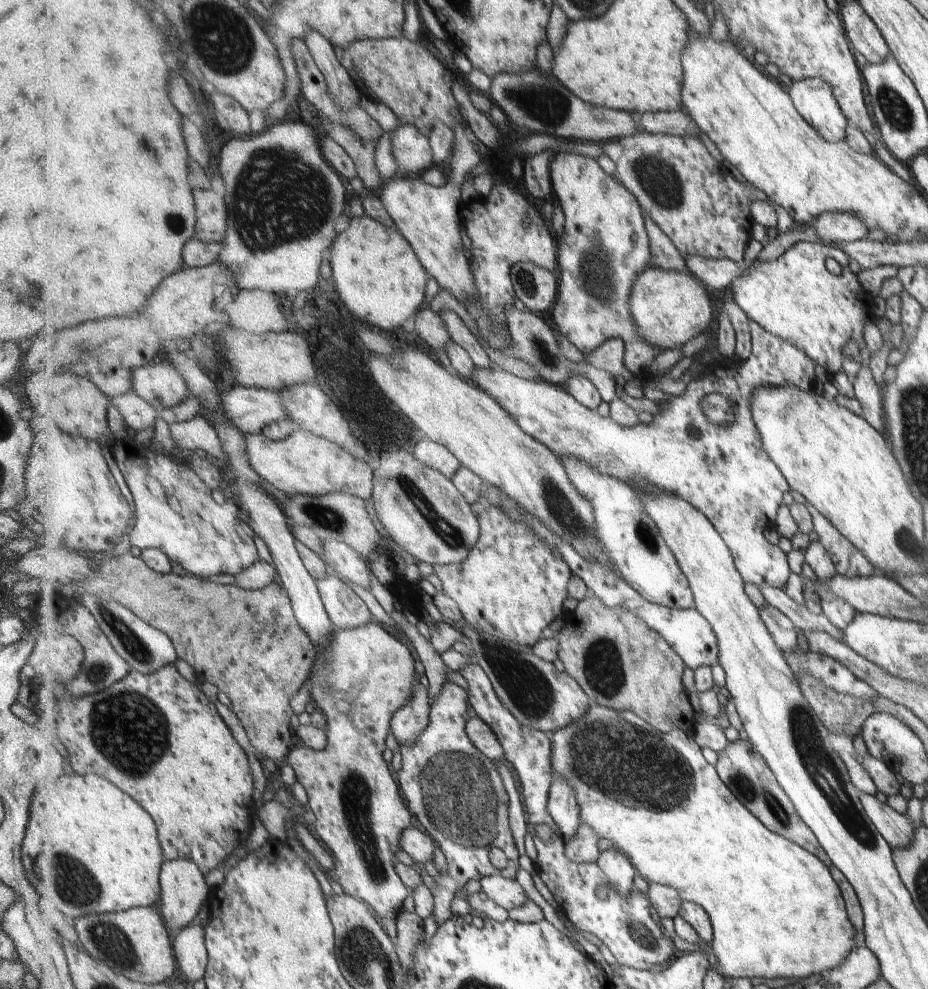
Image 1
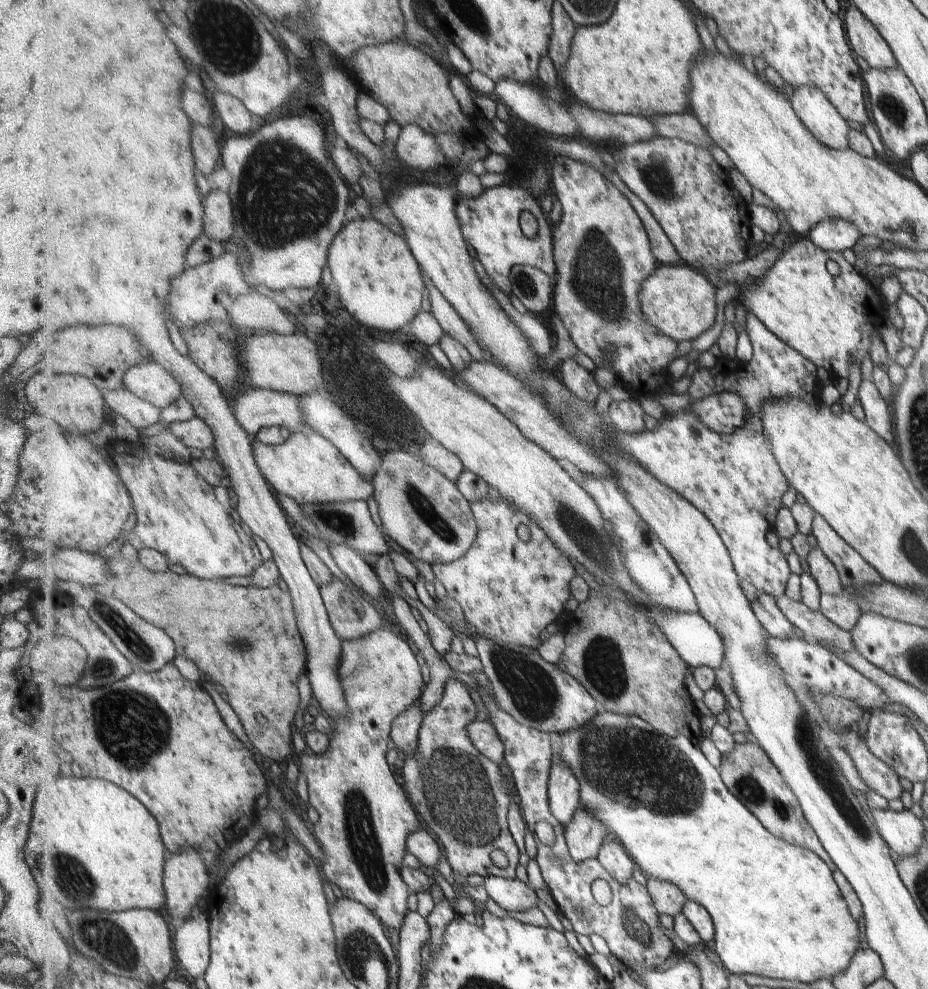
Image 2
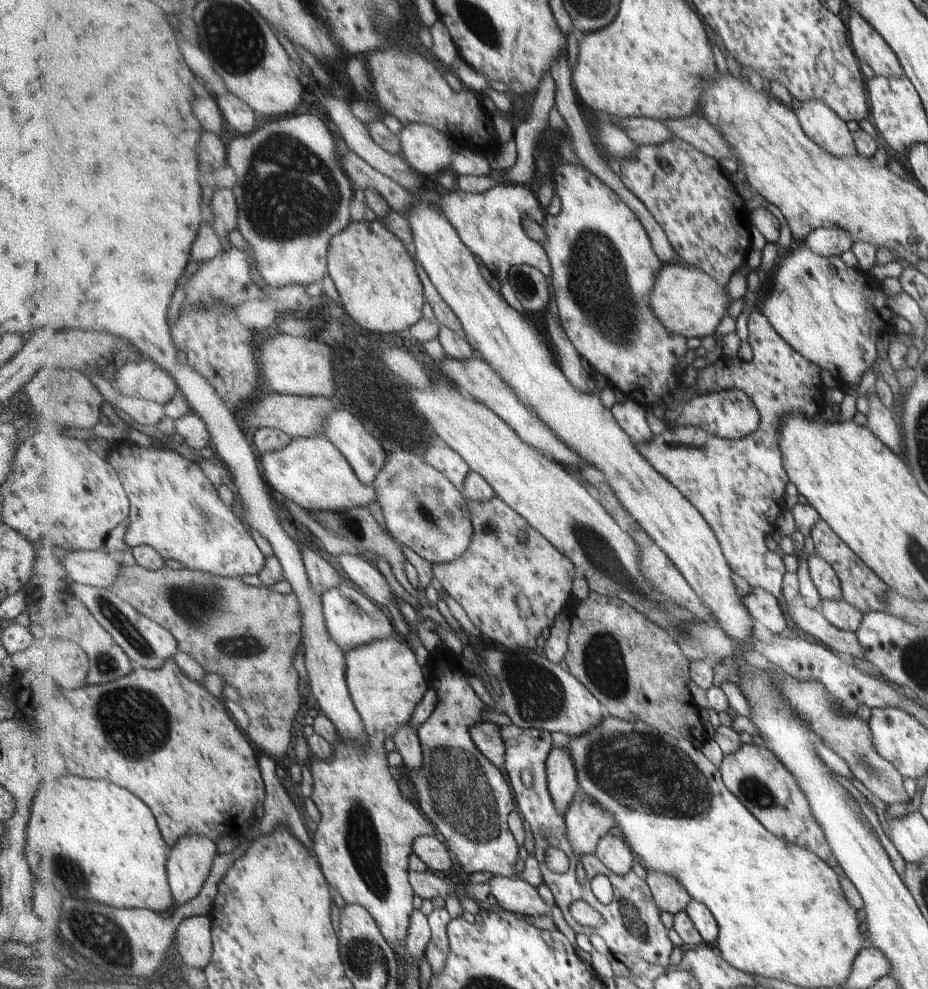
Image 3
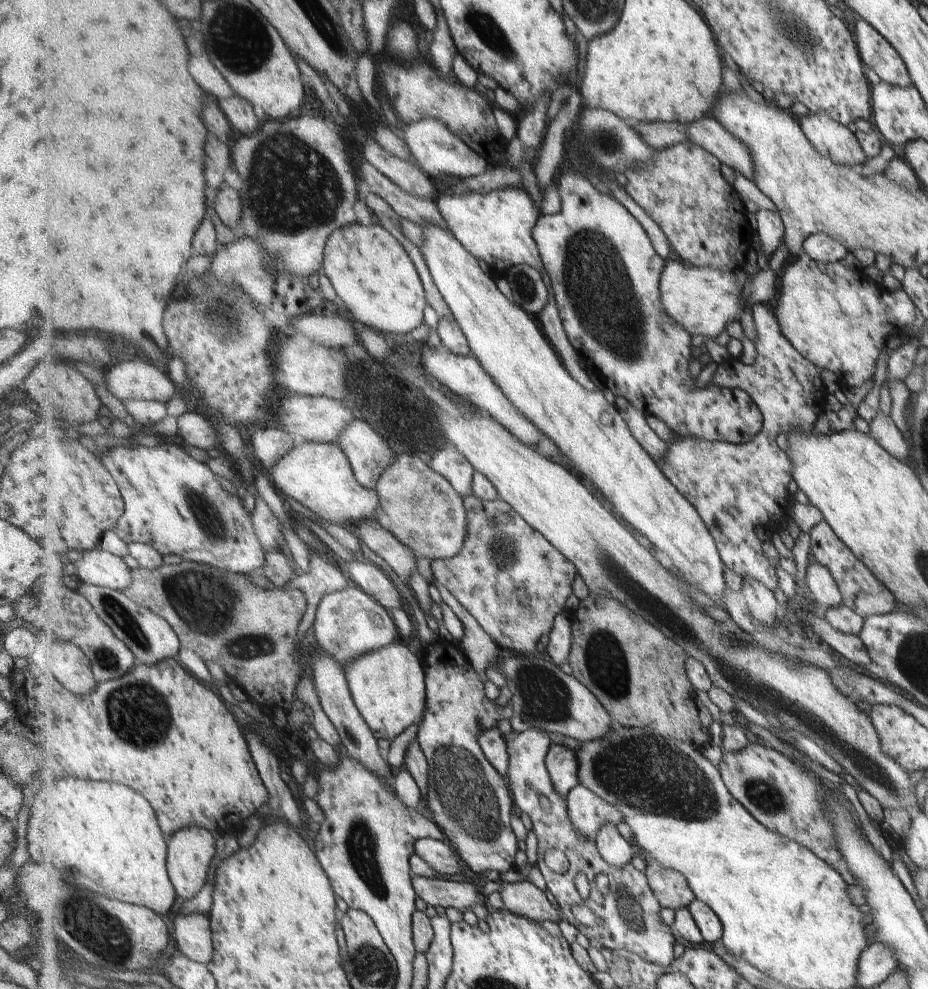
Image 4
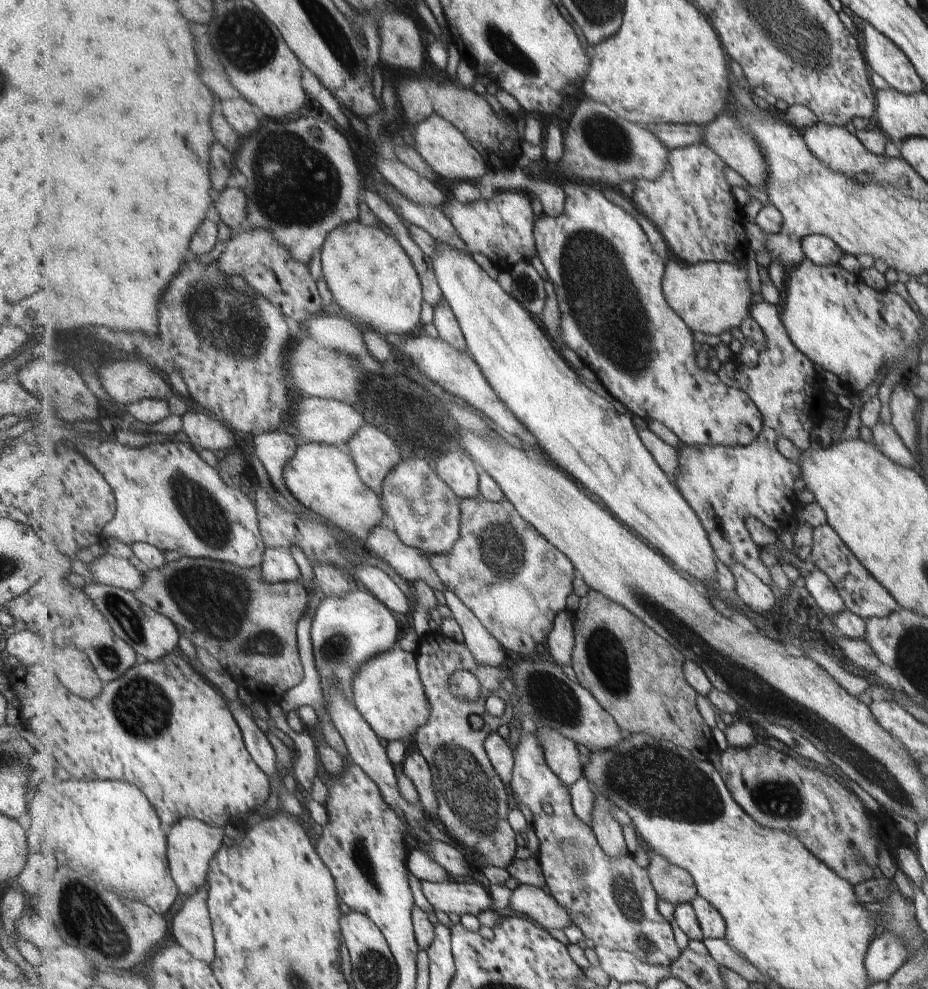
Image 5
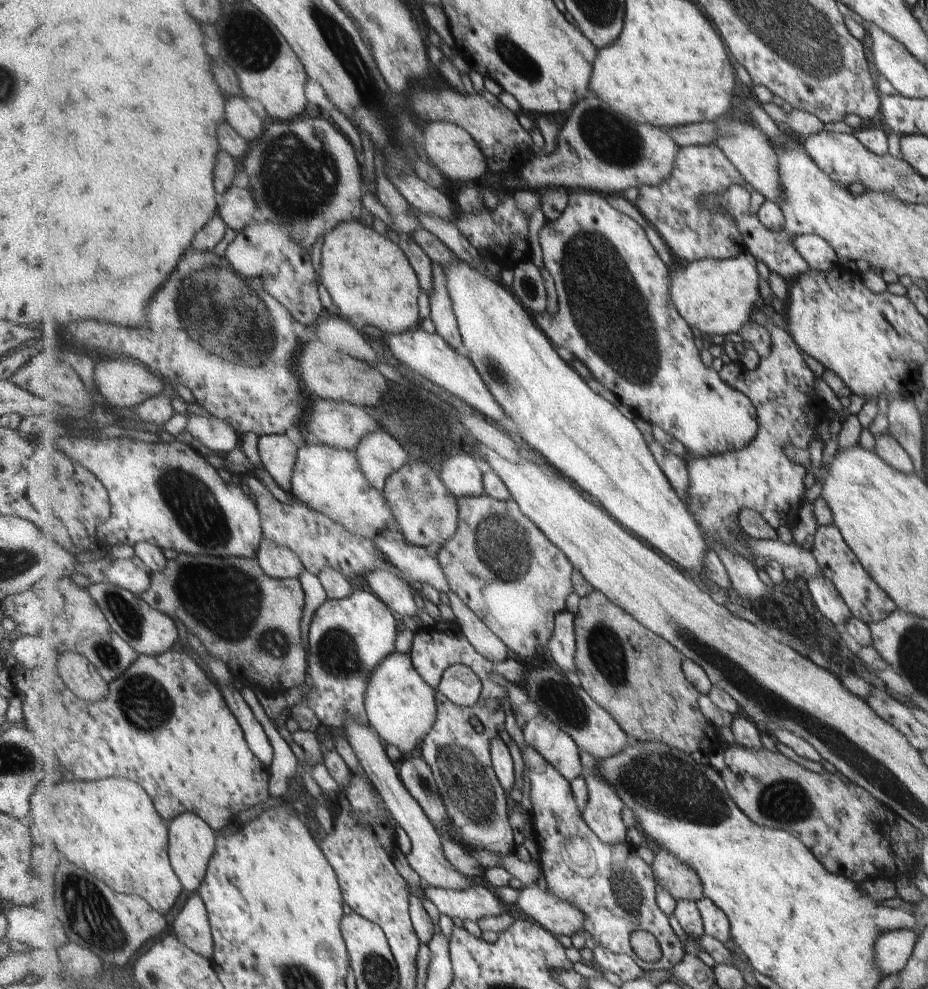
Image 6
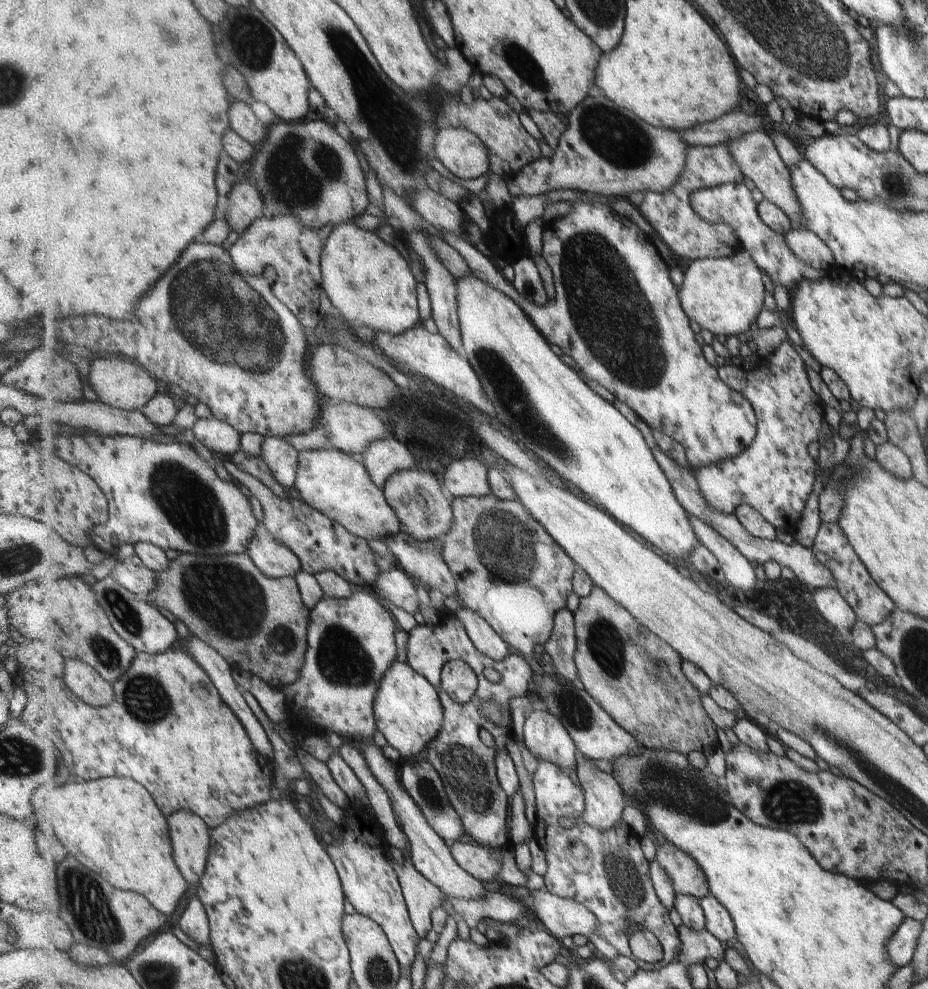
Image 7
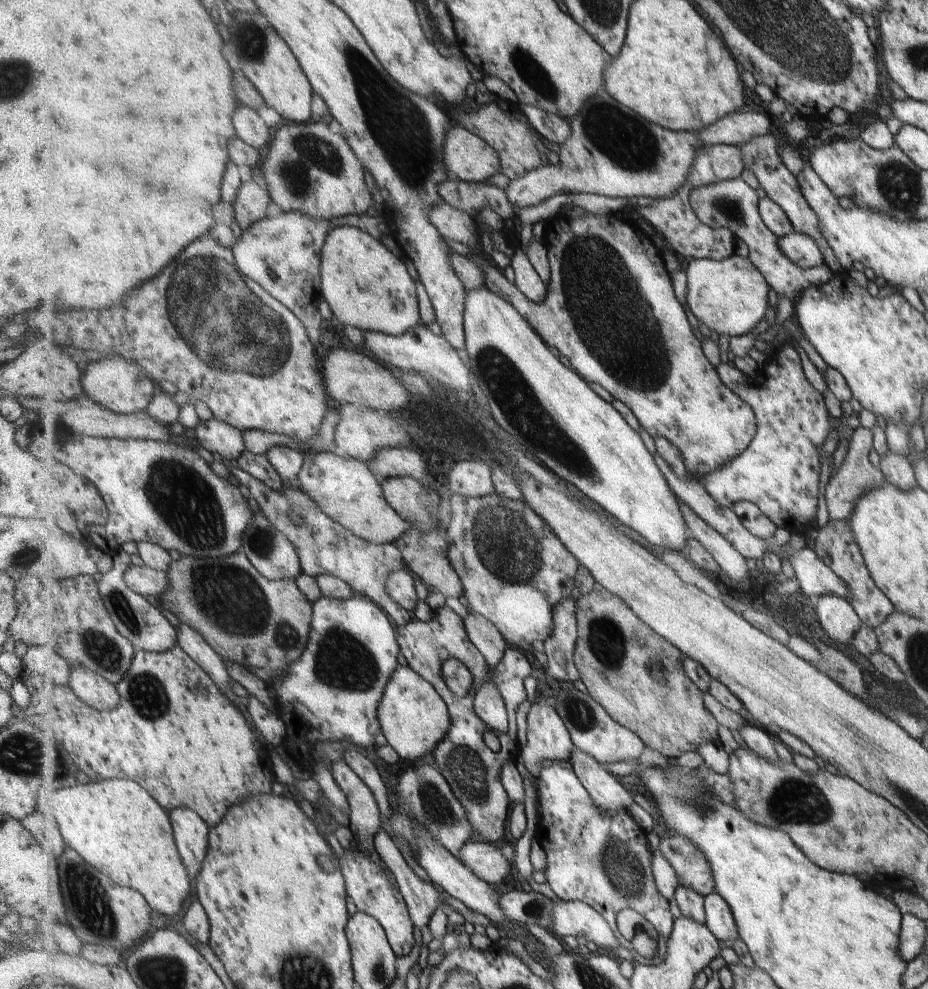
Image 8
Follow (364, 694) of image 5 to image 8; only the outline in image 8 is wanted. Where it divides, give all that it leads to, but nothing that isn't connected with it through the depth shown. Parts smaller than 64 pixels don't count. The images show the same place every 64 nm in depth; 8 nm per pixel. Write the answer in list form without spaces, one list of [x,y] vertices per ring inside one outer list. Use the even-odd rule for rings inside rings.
[[[399,666],[395,676],[391,676],[379,706],[379,720],[388,744],[410,760],[432,753],[451,730],[451,714],[446,700],[434,685],[410,666]]]

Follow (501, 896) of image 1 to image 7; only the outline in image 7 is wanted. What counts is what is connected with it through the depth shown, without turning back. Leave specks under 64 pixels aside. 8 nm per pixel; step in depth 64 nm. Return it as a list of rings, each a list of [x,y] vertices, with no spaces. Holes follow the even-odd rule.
[[[530,889],[530,895],[525,900],[529,906],[533,906],[535,914],[539,916],[540,925],[544,926],[558,939],[565,938],[565,936],[577,936],[577,934],[582,934],[587,938],[593,935],[601,937],[601,934],[599,934],[599,918],[581,902],[555,896],[547,889],[534,889],[533,891]]]

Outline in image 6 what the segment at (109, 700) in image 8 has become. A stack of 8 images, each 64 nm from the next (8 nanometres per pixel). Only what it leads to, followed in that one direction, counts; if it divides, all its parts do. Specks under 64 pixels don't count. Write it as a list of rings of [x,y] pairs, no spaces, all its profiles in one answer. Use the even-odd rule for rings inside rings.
[[[69,650],[59,655],[58,673],[65,684],[87,702],[109,696],[109,683],[85,656]]]

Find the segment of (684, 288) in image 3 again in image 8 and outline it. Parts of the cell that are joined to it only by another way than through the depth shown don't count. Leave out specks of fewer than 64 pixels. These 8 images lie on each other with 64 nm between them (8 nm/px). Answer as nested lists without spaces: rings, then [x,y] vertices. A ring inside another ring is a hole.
[[[733,255],[725,260],[693,259],[686,270],[689,294],[687,304],[692,314],[718,334],[729,337],[746,335],[765,318],[769,305],[766,276],[751,259]]]

